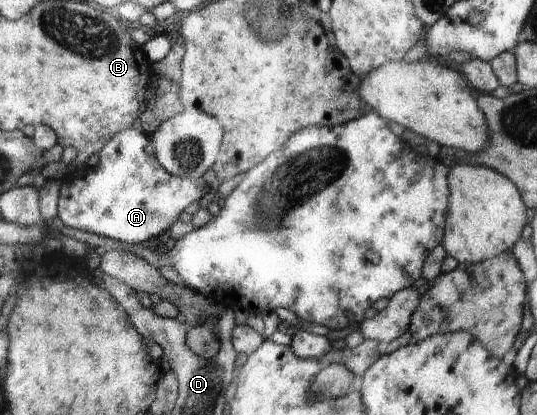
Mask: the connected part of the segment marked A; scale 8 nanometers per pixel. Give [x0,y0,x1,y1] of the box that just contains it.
[59,125,211,243]

